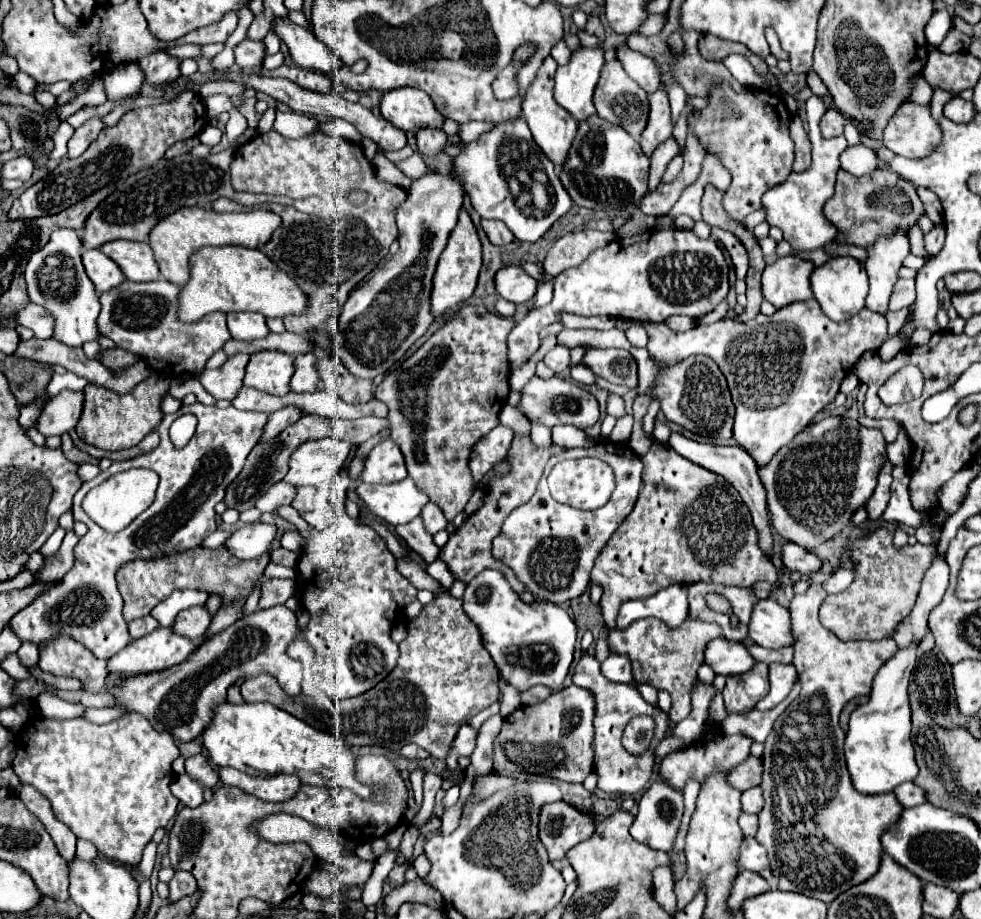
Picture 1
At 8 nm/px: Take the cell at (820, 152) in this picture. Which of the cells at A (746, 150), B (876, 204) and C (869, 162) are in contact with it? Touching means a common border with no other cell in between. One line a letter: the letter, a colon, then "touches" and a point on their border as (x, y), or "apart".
A: touches (773, 187)
B: touches (824, 205)
C: touches (840, 154)

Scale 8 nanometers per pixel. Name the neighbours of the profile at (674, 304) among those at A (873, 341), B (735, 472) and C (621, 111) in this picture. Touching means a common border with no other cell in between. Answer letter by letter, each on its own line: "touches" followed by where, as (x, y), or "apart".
A: touches (654, 322)
B: apart
C: apart

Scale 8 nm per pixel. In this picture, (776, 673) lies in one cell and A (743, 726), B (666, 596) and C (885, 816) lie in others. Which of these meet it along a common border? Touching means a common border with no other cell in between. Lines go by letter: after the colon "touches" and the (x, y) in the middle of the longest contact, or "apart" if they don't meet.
A: touches (780, 702)
B: apart
C: touches (796, 671)

